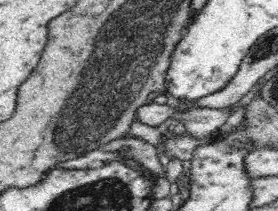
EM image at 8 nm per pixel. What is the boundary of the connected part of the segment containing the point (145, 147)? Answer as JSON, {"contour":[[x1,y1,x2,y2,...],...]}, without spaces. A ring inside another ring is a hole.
{"contour":[[122,137,104,145,108,151,114,152,123,147,131,150,132,158,149,170,155,177,166,177,164,159,158,153,154,145,138,137]]}

